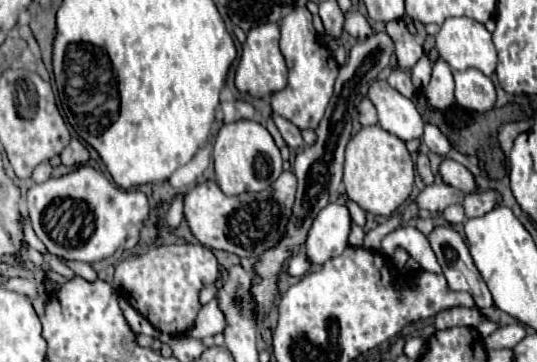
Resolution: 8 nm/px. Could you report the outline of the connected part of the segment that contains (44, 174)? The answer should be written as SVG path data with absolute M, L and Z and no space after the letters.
M45 161L45 163L39 163L37 167L35 167L35 171L33 171L33 175L31 175L31 179L35 181L35 183L43 183L43 181L47 181L51 177L51 165Z

